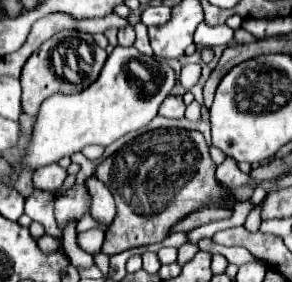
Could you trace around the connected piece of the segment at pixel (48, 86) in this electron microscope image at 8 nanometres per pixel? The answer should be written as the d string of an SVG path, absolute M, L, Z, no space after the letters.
M64 30L54 34L46 44L42 44L30 60L24 64L20 82L22 82L22 110L28 116L36 116L40 110L40 104L50 94L74 94L80 90L86 90L90 84L96 82L104 62L106 62L106 50L100 48L90 34Z

